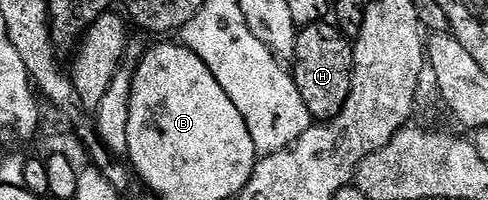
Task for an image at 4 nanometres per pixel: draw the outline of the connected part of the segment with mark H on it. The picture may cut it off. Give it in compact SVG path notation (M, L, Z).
M332 23L304 26L297 34L297 46L292 55L291 72L293 82L299 87L299 95L303 95L303 103L307 103L310 118L317 123L328 123L339 115L339 111L343 111L349 98L353 82L353 46Z

